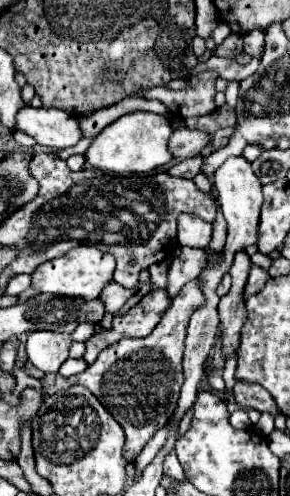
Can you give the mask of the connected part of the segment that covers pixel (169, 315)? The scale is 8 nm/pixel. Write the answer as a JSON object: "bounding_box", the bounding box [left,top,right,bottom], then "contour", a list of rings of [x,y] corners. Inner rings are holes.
{"bounding_box":[40,282,204,462],"contour":[[[188,282],[180,294],[172,300],[172,308],[168,308],[148,338],[138,340],[122,340],[98,356],[98,360],[88,366],[82,374],[72,378],[62,378],[60,374],[46,374],[40,382],[48,396],[58,390],[66,390],[74,384],[86,386],[104,406],[106,410],[120,422],[126,436],[126,460],[136,462],[146,442],[170,420],[174,414],[174,406],[178,404],[178,394],[184,384],[182,376],[182,350],[186,328],[192,312],[204,302],[204,294],[198,288],[198,282]]]}

